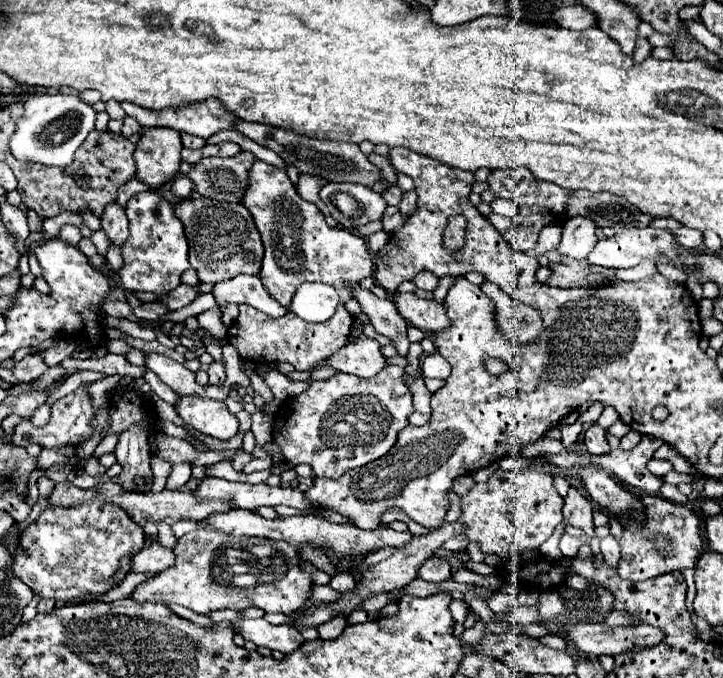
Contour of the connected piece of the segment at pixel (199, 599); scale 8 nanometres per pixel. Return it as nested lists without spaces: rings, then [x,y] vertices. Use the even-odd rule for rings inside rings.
[[[196,530],[178,538],[174,554],[176,564],[136,586],[132,594],[134,600],[180,604],[196,614],[256,606],[264,612],[280,612],[290,616],[306,604],[314,586],[312,576],[300,566],[298,550],[286,540],[246,538],[226,534],[222,530]]]

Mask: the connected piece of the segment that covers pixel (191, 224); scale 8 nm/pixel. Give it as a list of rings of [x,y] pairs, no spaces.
[[[188,198],[174,206],[174,214],[184,226],[186,238],[190,242],[188,258],[190,266],[196,270],[200,282],[222,282],[230,280],[238,274],[258,274],[262,266],[264,246],[260,240],[260,232],[254,224],[252,214],[244,204],[218,202],[212,198]]]

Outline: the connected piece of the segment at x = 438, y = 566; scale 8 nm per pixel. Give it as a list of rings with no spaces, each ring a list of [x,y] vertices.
[[[430,556],[418,570],[418,576],[426,582],[444,582],[450,578],[450,562],[446,558]]]

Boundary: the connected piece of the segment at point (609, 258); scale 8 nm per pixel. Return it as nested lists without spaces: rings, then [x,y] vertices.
[[[648,226],[642,230],[622,232],[614,234],[612,238],[598,240],[594,250],[588,254],[588,262],[604,268],[632,268],[644,258],[658,260],[660,252],[664,252],[670,260],[676,262],[678,268],[682,268],[676,256],[678,248],[680,246],[668,230]]]

